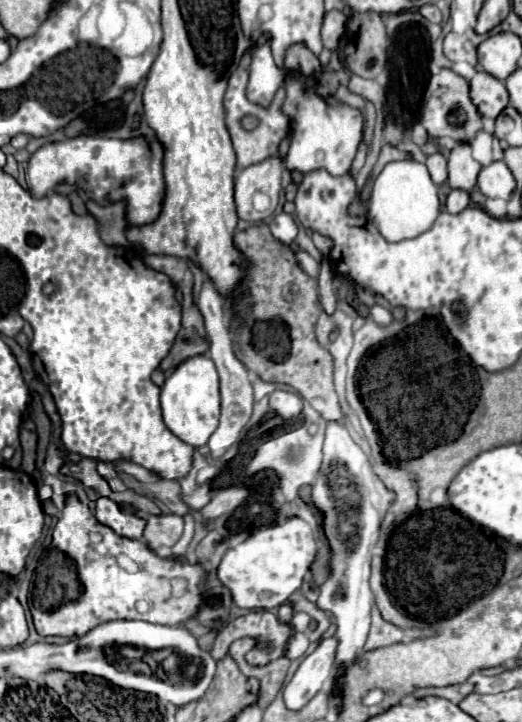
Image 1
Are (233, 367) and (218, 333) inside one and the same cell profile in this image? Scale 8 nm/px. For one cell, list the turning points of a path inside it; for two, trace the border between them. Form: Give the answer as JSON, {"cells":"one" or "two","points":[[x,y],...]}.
{"cells":"one","points":[[225,351]]}

